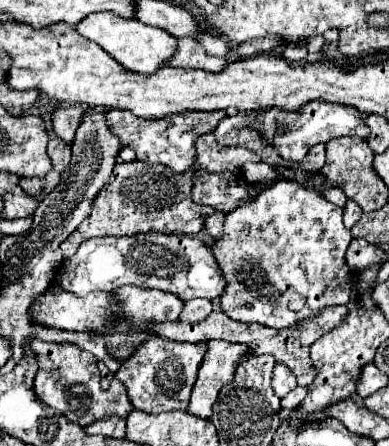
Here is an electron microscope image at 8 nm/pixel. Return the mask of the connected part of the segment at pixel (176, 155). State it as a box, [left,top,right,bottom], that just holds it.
[106,110,226,172]

